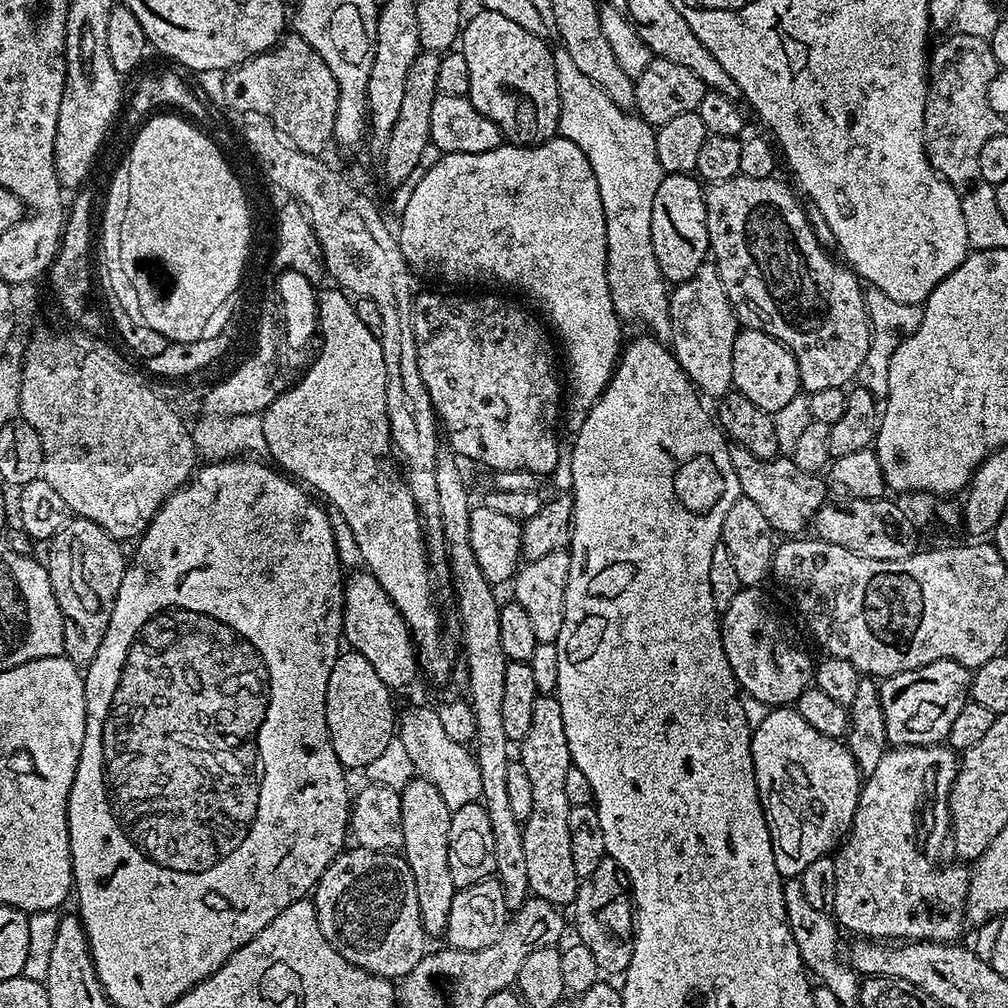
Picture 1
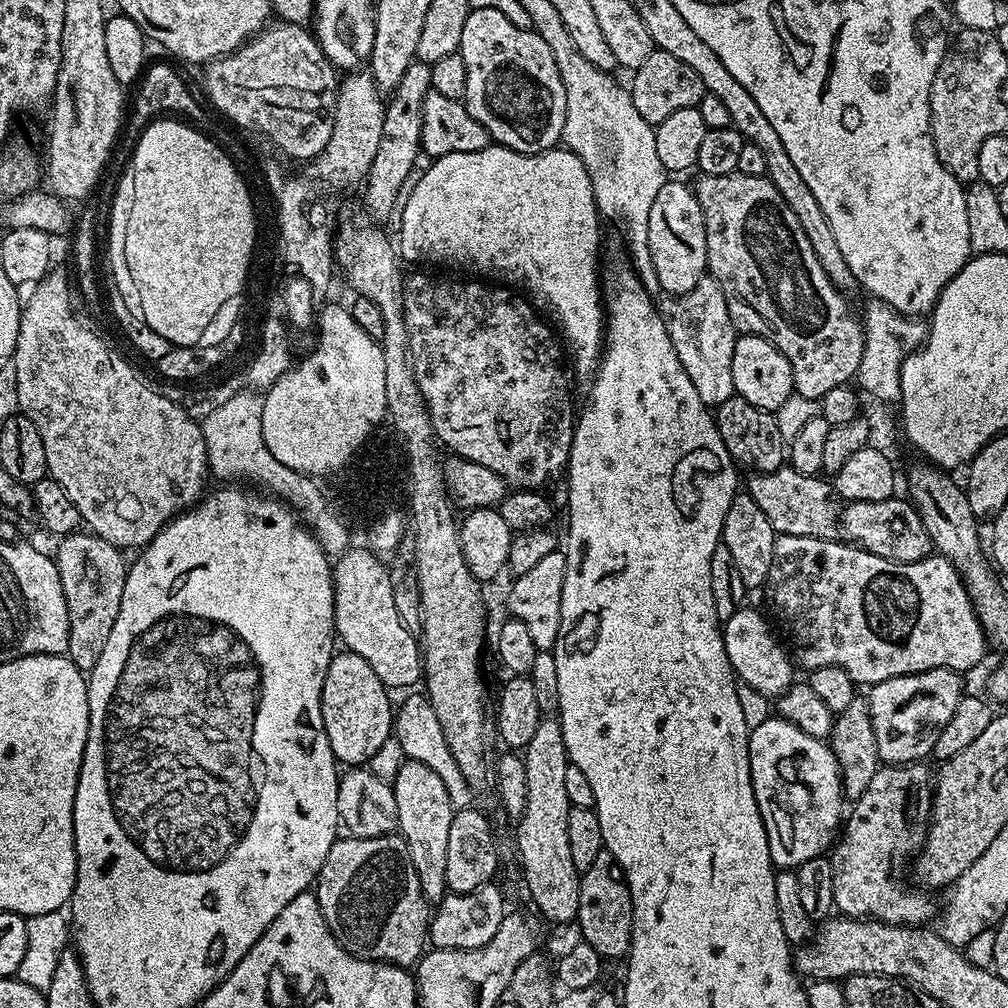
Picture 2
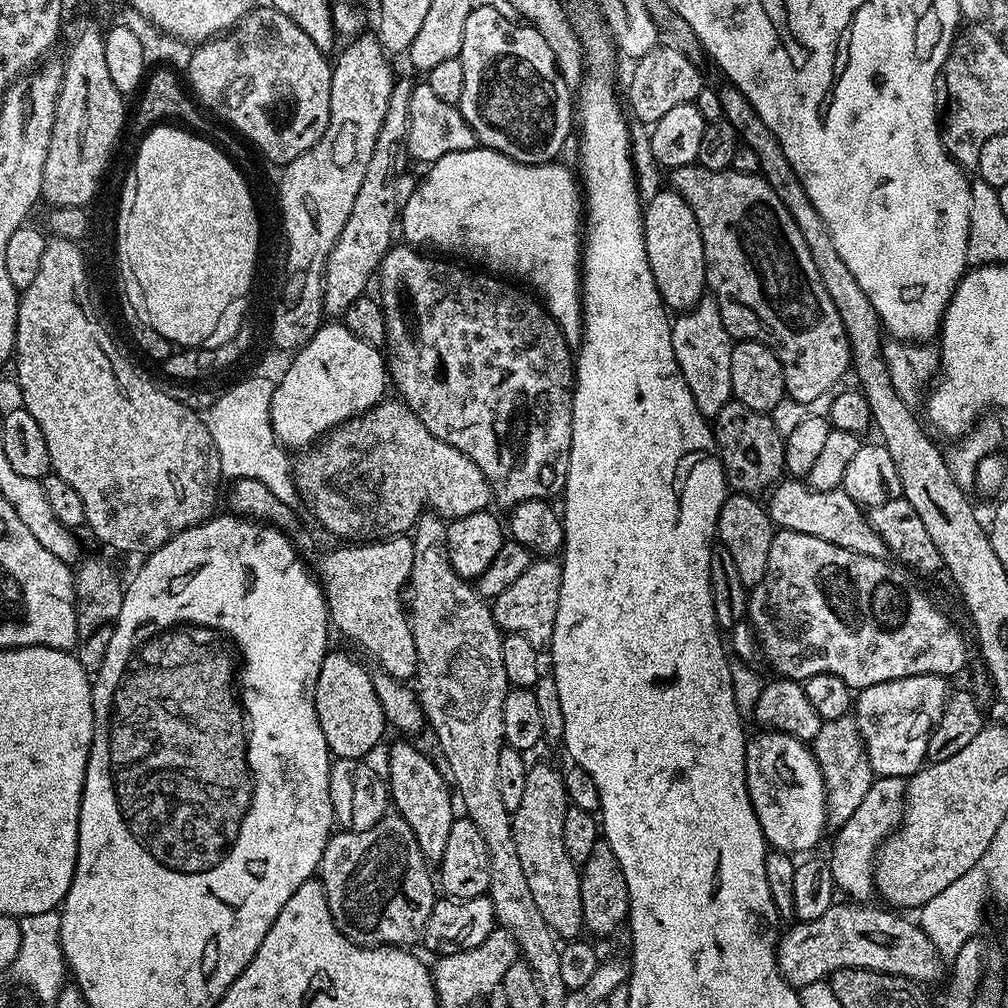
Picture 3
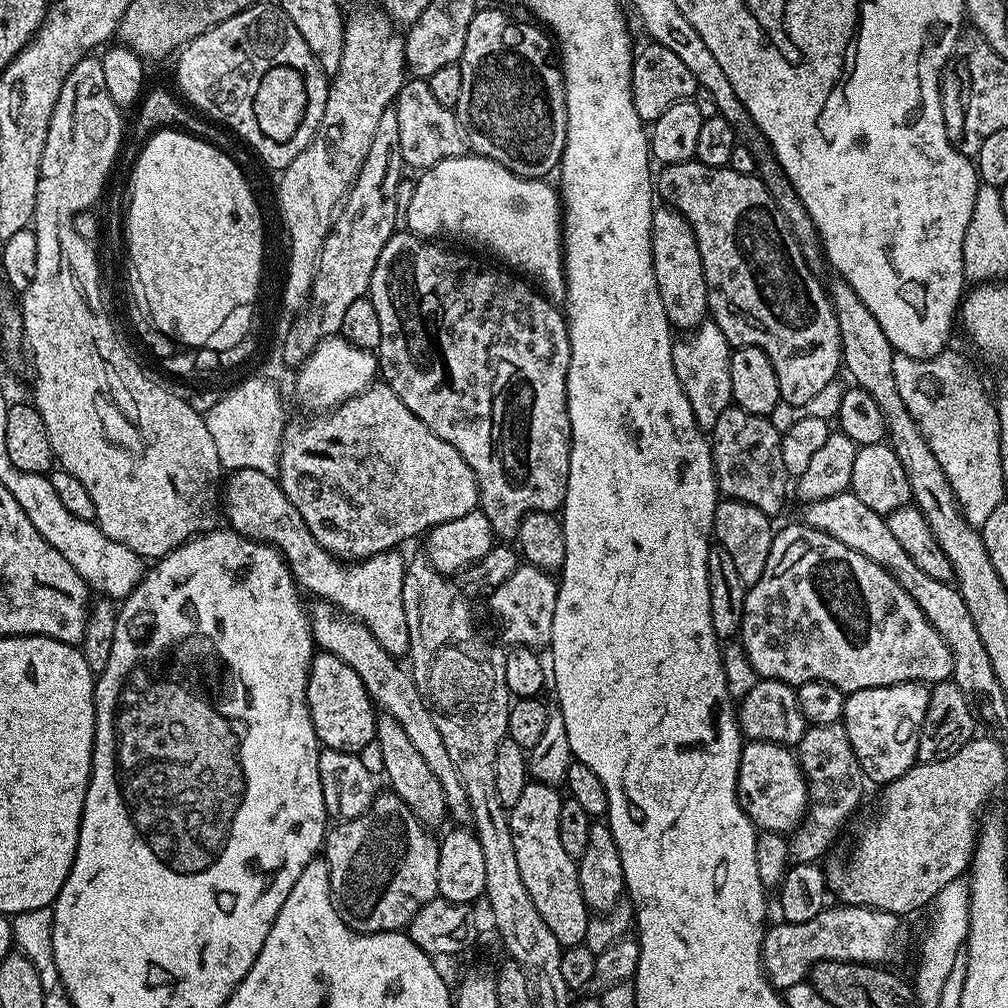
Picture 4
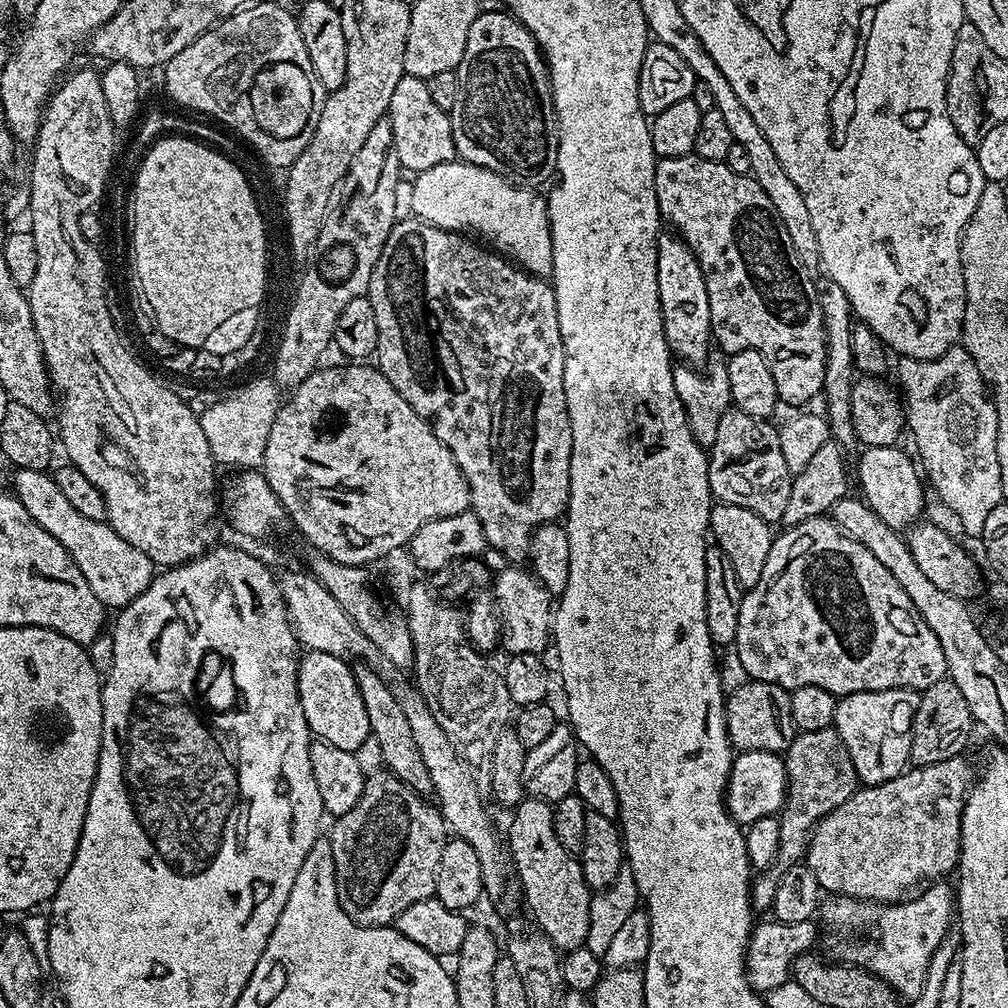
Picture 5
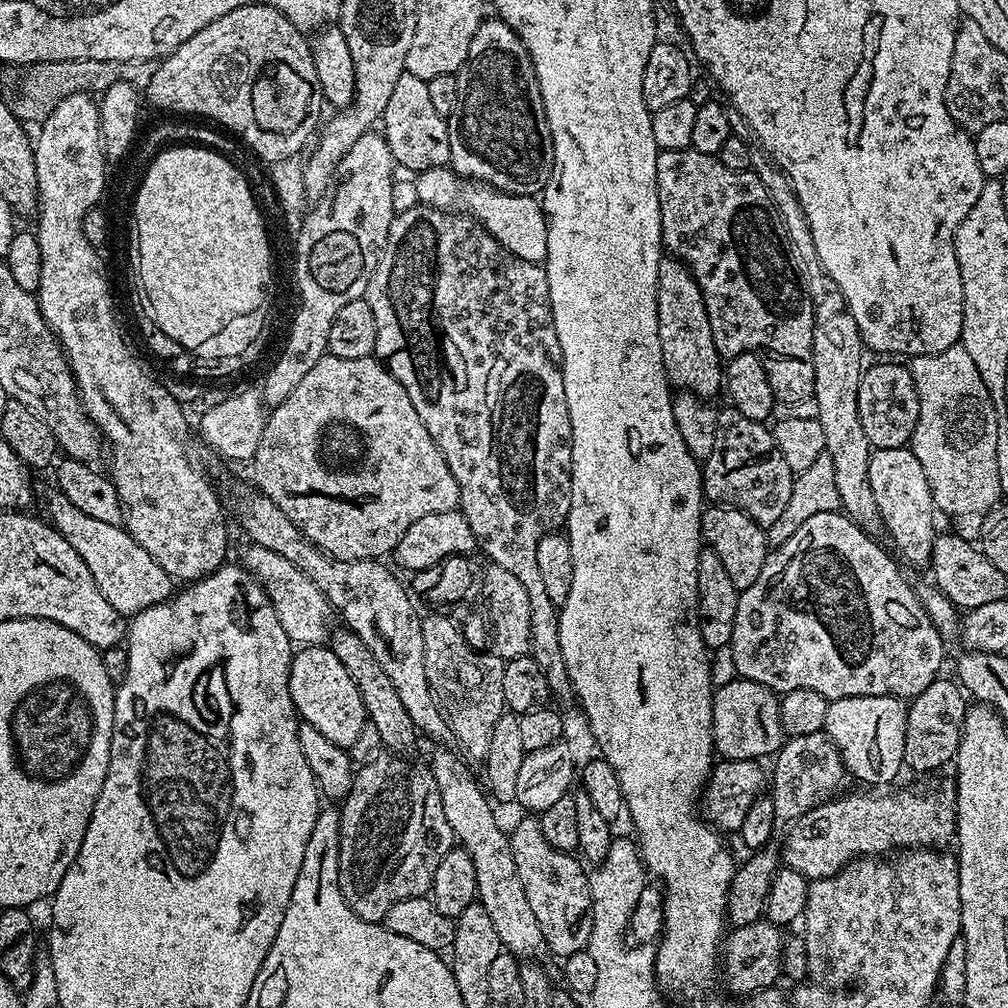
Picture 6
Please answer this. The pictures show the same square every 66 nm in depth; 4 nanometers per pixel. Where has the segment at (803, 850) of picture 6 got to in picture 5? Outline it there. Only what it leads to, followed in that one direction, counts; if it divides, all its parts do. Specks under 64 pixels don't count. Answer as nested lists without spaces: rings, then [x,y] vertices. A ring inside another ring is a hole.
[[[961,754],[954,758],[946,758],[946,762],[934,762],[930,766],[921,768],[912,766],[900,773],[899,776],[890,778],[881,784],[869,784],[857,787],[856,793],[842,806],[838,806],[826,818],[822,818],[812,829],[812,837],[808,839],[808,855],[806,863],[808,869],[818,878],[821,889],[825,893],[835,896],[849,896],[855,900],[875,900],[877,904],[898,904],[909,894],[915,893],[921,886],[929,882],[939,881],[947,872],[955,873],[960,862],[960,827],[962,826],[962,810],[964,800],[968,797],[968,790],[974,783],[974,764],[967,760],[967,755]]]

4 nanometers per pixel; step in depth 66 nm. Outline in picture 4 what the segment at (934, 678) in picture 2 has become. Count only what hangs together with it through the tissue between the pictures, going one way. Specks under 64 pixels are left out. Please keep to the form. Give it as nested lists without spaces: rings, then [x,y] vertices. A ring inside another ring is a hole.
[[[895,684],[894,686],[878,686],[877,688],[867,688],[866,690],[858,690],[850,692],[844,698],[844,719],[842,721],[846,734],[850,738],[850,746],[854,750],[854,754],[858,758],[858,762],[862,766],[865,777],[869,781],[872,780],[879,786],[887,786],[892,780],[897,780],[902,774],[906,774],[906,770],[910,770],[918,763],[916,755],[918,754],[918,738],[920,737],[920,728],[924,724],[926,718],[926,710],[930,699],[930,688],[926,684]]]

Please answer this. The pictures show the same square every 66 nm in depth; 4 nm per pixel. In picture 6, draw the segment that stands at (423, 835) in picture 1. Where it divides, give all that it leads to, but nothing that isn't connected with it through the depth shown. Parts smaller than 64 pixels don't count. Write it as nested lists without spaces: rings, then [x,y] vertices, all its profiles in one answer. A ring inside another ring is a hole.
[[[340,626],[331,633],[330,647],[332,653],[346,666],[346,674],[354,678],[354,686],[358,686],[358,694],[362,694],[362,706],[366,720],[374,724],[380,735],[380,743],[389,753],[408,754],[408,751],[416,744],[418,730],[406,714],[406,706],[402,706],[402,698],[398,698],[398,690],[394,690],[394,682],[390,682],[386,670],[378,663],[378,658],[370,654],[370,649],[366,647],[366,642],[358,638],[347,626]]]

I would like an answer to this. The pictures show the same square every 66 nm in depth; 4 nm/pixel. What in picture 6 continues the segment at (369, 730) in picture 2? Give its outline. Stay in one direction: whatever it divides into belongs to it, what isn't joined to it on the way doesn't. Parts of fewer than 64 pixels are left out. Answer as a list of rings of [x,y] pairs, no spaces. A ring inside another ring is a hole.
[[[304,646],[292,657],[288,689],[296,715],[301,721],[314,726],[323,736],[330,738],[334,746],[348,750],[361,733],[366,721],[362,694],[354,686],[354,678],[346,674],[346,666],[338,662],[328,646]]]

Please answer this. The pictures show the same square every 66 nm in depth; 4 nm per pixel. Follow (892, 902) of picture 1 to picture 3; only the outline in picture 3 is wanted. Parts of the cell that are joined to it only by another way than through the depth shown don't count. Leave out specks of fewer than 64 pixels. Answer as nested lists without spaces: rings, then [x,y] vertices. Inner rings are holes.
[[[882,776],[873,779],[866,798],[854,810],[852,817],[841,827],[835,829],[832,840],[832,856],[827,857],[828,868],[832,871],[832,883],[845,892],[845,897],[856,902],[871,901],[876,886],[876,854],[884,841],[900,827],[904,816],[905,777]]]

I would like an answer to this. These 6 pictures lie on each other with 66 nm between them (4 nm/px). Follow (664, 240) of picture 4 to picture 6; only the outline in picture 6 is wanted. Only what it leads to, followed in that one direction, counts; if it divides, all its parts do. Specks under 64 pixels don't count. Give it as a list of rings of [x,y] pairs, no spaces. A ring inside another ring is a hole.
[[[661,259],[656,283],[658,302],[658,338],[662,342],[664,369],[669,385],[676,390],[687,390],[695,396],[713,398],[724,388],[722,357],[714,346],[710,334],[710,318],[706,314],[706,302],[702,290],[692,276],[692,271],[678,259]]]

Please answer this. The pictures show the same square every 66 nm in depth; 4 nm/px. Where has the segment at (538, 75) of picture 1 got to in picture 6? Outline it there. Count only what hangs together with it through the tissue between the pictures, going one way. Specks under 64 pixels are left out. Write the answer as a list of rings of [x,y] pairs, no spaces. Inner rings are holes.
[[[499,18],[485,19],[478,26],[478,34],[474,34],[474,42],[470,42],[468,61],[456,76],[456,81],[458,103],[454,105],[454,114],[446,117],[450,134],[448,164],[452,171],[469,182],[488,184],[512,196],[536,196],[543,193],[552,173],[554,146],[534,66],[518,34]]]

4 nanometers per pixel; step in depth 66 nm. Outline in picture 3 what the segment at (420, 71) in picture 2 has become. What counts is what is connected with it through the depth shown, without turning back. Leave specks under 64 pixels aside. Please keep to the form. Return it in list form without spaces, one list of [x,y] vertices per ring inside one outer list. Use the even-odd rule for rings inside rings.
[[[397,79],[393,83],[390,102],[386,102],[386,118],[382,118],[382,130],[378,130],[378,142],[374,142],[370,167],[366,178],[362,178],[362,190],[358,190],[354,210],[350,210],[350,218],[346,218],[346,226],[342,226],[342,234],[324,264],[324,310],[329,317],[343,317],[346,306],[369,291],[368,279],[377,275],[381,260],[393,247],[392,227],[395,229],[398,224],[394,185],[410,164],[408,119],[412,85],[411,79]]]

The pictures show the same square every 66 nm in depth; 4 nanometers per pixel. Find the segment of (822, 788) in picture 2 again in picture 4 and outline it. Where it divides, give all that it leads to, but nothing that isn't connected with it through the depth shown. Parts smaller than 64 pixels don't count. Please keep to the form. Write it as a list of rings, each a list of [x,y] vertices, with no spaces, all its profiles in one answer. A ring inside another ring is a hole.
[[[753,740],[741,747],[736,793],[744,813],[757,829],[765,832],[791,833],[801,827],[810,808],[808,782],[795,751],[783,744],[771,744],[765,740]]]

